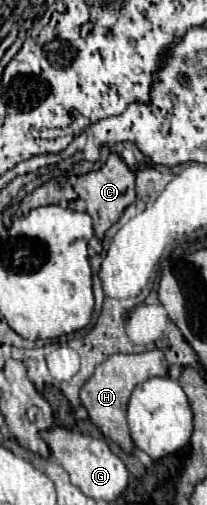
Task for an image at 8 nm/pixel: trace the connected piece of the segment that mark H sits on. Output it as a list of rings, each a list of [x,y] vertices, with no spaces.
[[[161,349],[145,351],[139,355],[111,355],[93,373],[93,377],[81,389],[81,403],[89,411],[89,419],[99,427],[103,437],[115,441],[125,453],[133,453],[133,441],[127,427],[127,403],[135,385],[147,381],[149,377],[167,377],[167,365]]]

